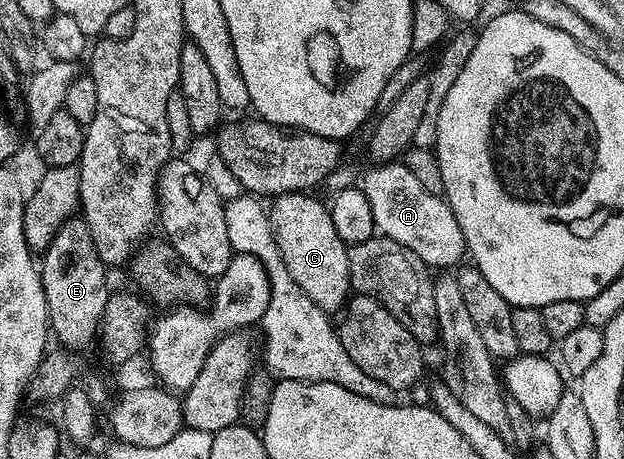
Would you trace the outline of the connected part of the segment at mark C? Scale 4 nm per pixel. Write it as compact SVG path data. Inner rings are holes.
M309 191L280 194L269 209L269 222L279 255L287 271L291 271L291 279L303 287L311 303L333 315L344 310L351 296L349 250L338 231L335 231L330 206L313 196L317 195Z

